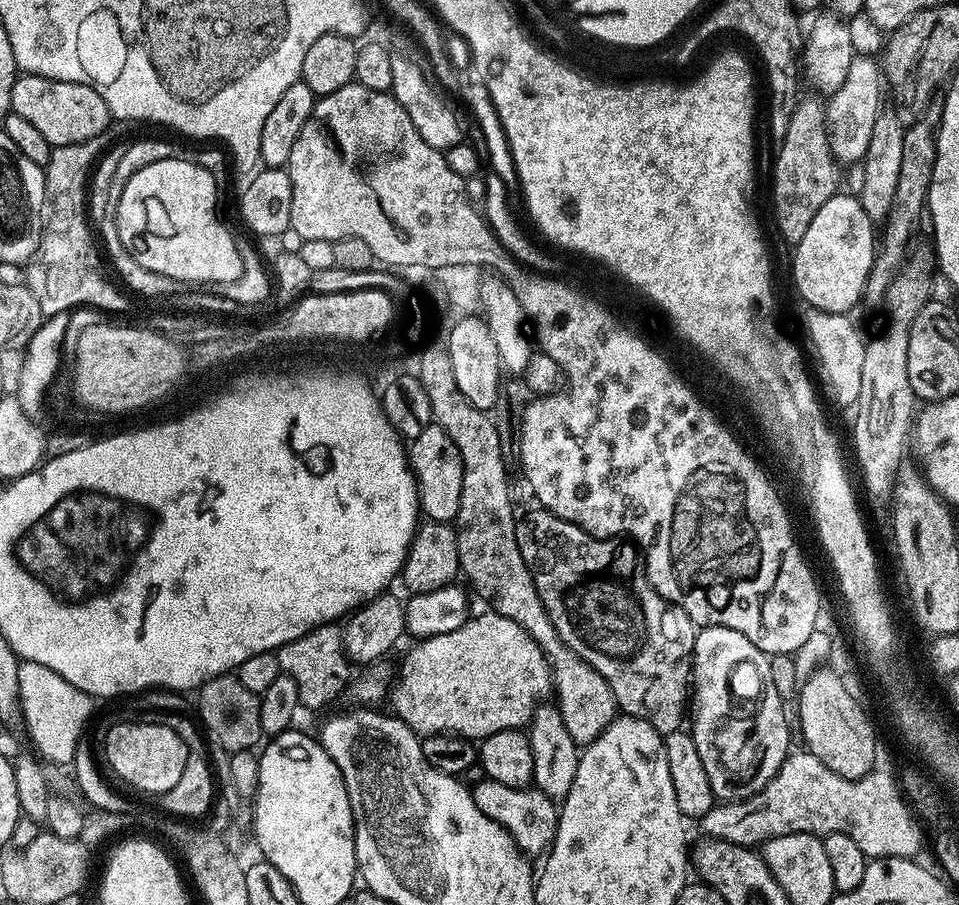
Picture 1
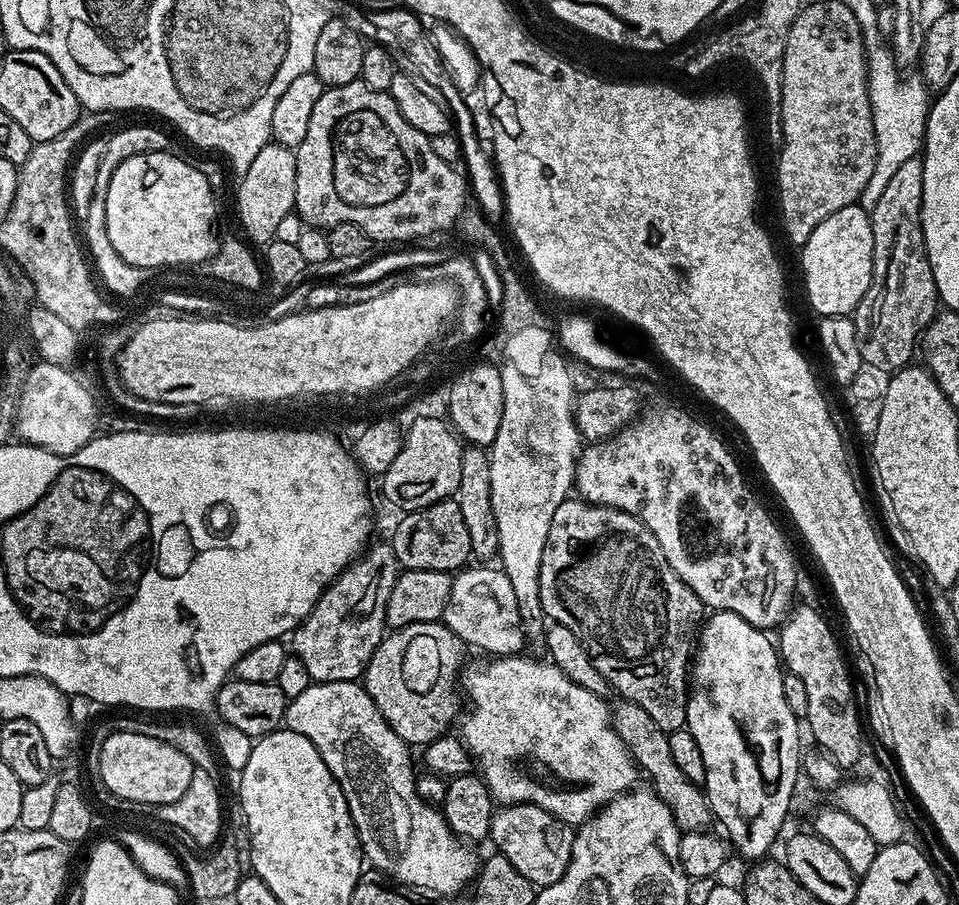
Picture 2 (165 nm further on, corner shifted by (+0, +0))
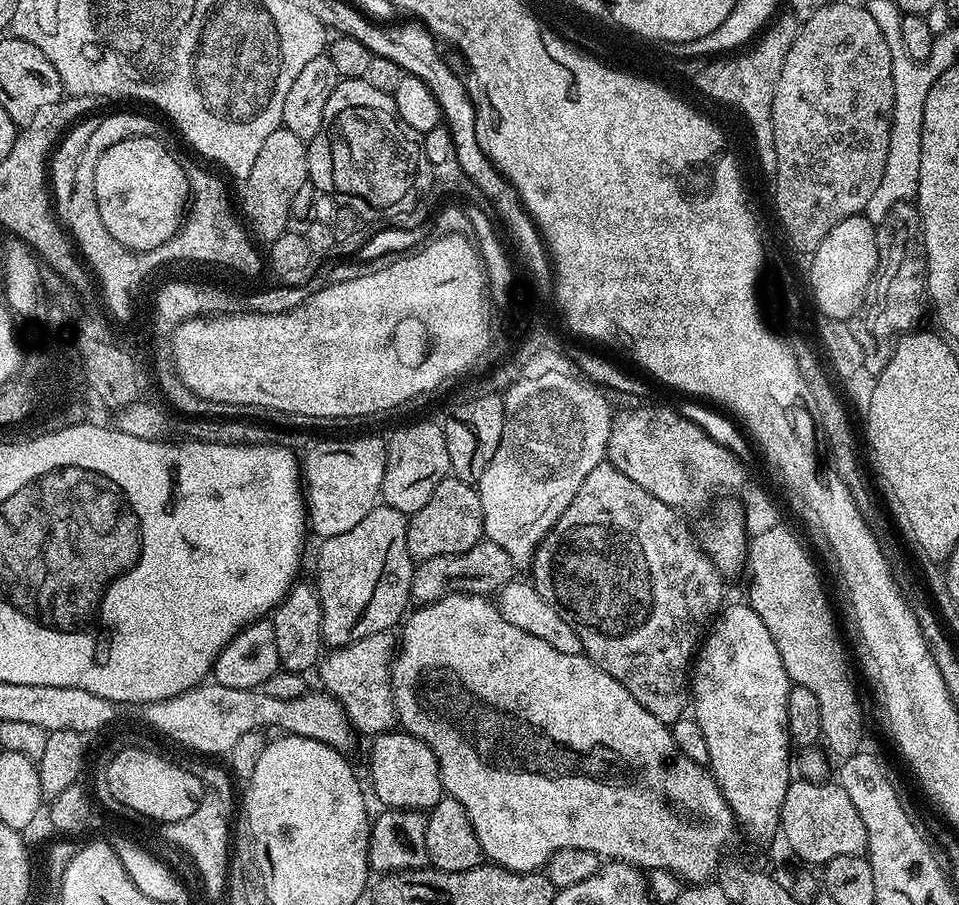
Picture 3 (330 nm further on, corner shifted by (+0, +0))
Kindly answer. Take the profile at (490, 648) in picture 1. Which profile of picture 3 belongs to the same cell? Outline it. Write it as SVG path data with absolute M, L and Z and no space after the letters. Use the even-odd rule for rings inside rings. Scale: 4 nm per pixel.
M391 631L370 634L344 648L331 649L318 665L323 691L335 698L348 715L348 723L353 729L365 732L368 738L387 732L397 723L396 702L392 698L392 661L394 659L394 636Z

